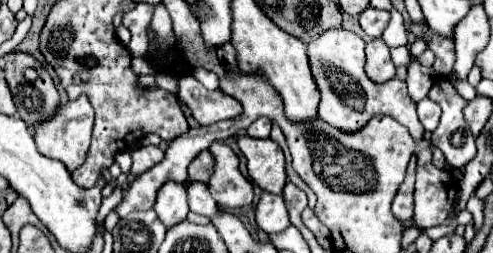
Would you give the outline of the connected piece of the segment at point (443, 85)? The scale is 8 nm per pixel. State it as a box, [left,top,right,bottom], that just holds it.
[428,75,476,169]

